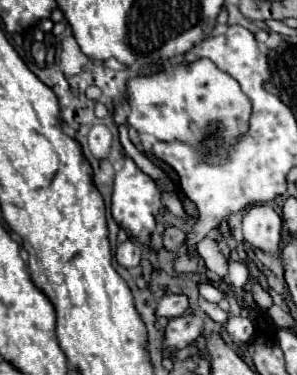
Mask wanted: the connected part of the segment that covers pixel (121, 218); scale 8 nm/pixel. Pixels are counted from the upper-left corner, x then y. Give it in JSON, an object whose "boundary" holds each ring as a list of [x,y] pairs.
{"boundary":[[[131,157],[125,159],[123,169],[115,175],[115,183],[113,183],[113,201],[111,201],[111,215],[115,219],[115,223],[121,229],[127,229],[129,235],[141,243],[151,247],[151,233],[155,229],[155,215],[161,209],[161,191],[157,195],[157,185],[155,181],[145,175]]]}

